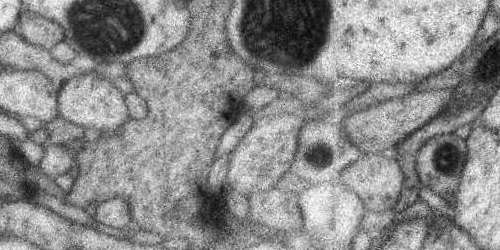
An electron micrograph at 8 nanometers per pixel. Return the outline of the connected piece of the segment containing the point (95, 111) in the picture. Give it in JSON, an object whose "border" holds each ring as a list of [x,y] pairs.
{"border":[[[94,70],[90,73],[76,71],[76,74],[66,80],[60,88],[59,116],[84,128],[94,128],[98,134],[114,133],[119,136],[119,128],[130,120],[129,108],[125,101],[126,94],[116,87],[114,81]]]}

